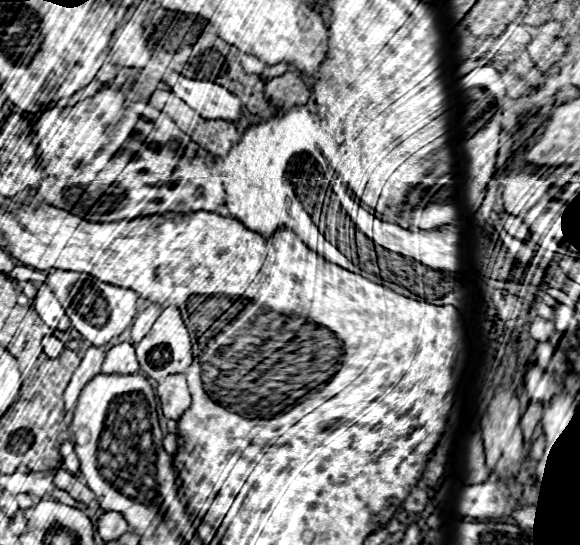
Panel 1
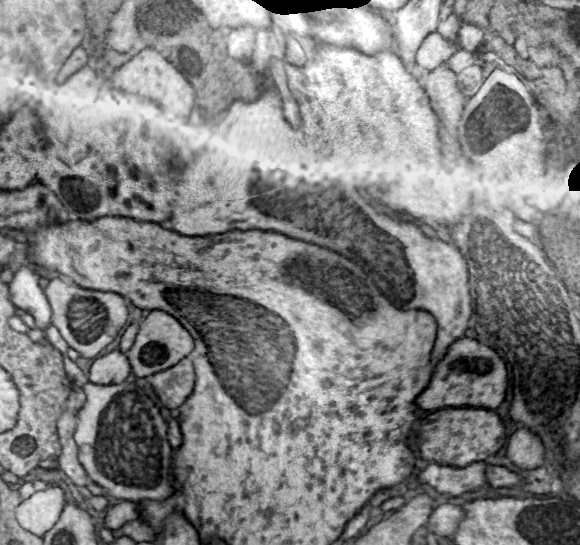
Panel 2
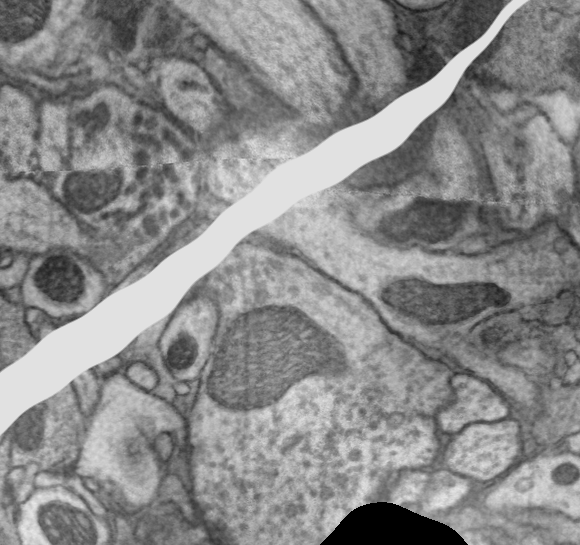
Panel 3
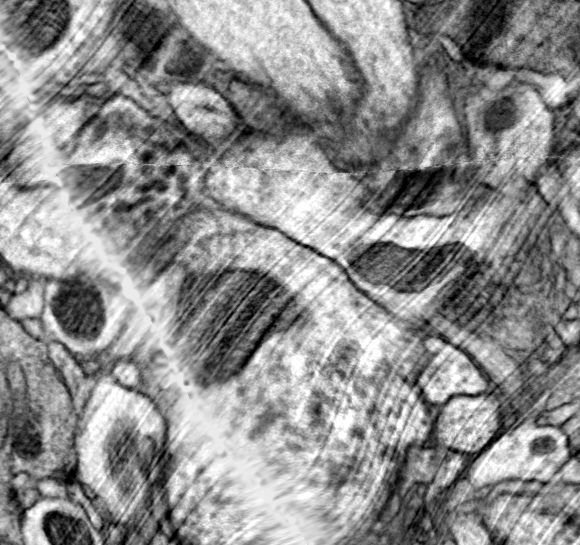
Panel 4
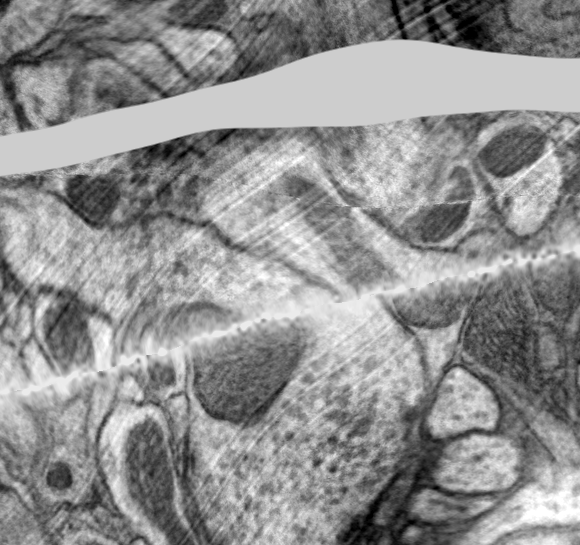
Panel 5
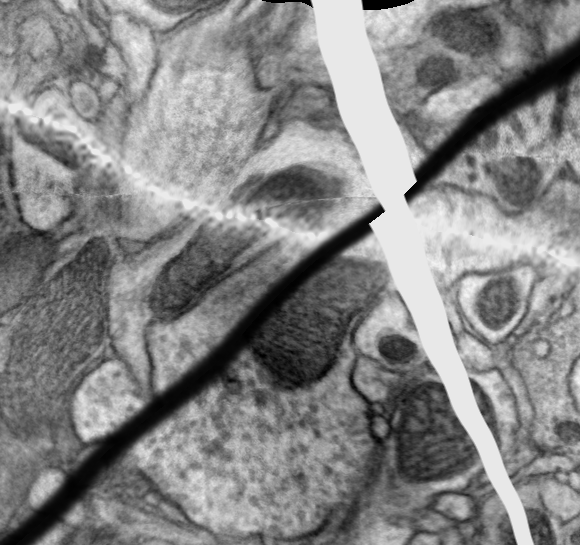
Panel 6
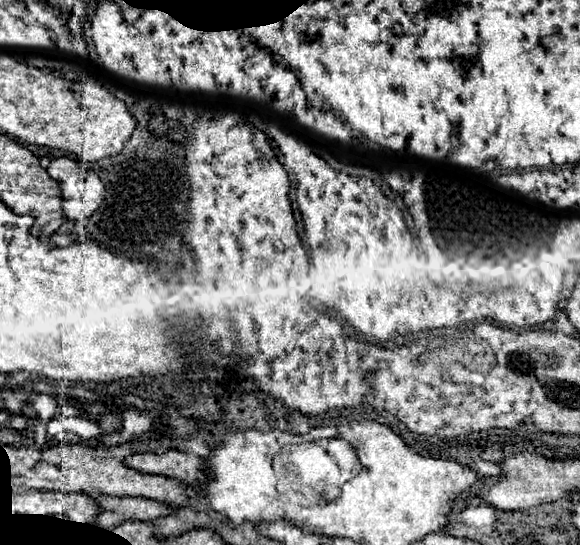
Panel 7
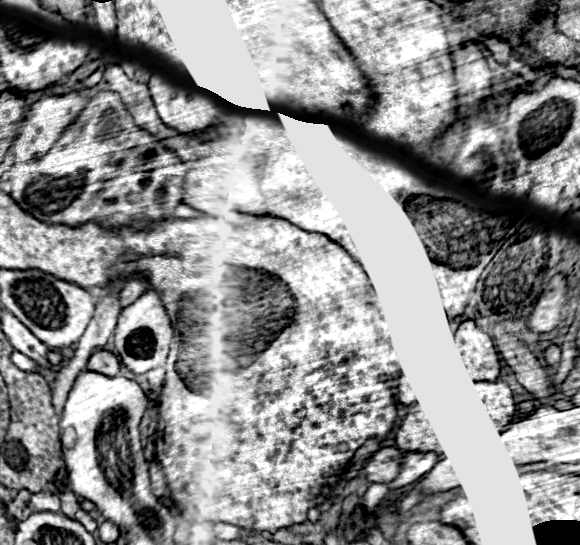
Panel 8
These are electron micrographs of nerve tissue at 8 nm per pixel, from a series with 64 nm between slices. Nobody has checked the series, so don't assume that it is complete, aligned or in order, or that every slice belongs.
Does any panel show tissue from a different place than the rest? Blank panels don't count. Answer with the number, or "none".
7

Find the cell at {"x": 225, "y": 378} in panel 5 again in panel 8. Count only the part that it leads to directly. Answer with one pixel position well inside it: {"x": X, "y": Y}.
{"x": 259, "y": 446}

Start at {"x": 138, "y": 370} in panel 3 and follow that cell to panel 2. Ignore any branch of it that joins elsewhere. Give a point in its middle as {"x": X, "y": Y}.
{"x": 112, "y": 369}

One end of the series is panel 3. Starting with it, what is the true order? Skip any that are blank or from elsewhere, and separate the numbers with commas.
3, 4, 8, 5, 1, 6, 2

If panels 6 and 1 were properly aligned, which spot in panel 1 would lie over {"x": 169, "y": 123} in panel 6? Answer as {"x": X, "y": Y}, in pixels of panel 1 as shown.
{"x": 419, "y": 91}

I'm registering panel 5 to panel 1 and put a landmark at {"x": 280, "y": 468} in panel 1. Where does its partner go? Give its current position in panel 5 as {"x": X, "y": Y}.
{"x": 264, "y": 486}

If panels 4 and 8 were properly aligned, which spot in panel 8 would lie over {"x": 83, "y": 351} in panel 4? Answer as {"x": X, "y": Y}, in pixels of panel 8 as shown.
{"x": 53, "y": 336}

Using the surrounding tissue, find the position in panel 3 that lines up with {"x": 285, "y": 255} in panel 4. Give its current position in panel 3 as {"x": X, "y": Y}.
{"x": 310, "y": 289}

